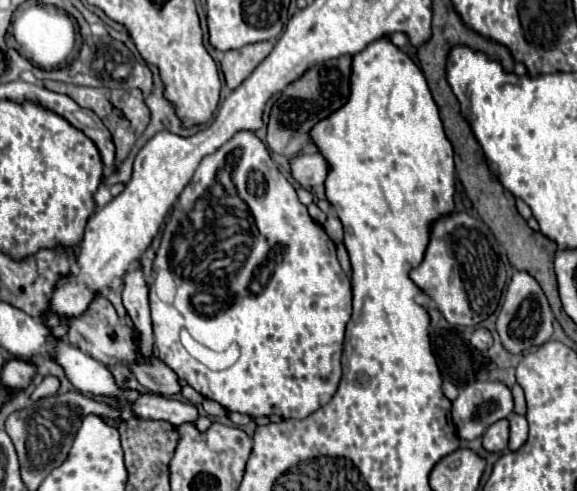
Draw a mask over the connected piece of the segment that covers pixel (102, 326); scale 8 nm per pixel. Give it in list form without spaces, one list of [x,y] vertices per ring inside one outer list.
[[[104,296],[96,298],[96,302],[92,302],[92,306],[86,310],[84,316],[70,320],[68,340],[78,342],[82,352],[90,354],[92,358],[96,358],[102,364],[118,364],[120,360],[132,362],[134,354],[138,354],[134,330],[130,326],[126,326],[126,324],[120,324],[112,304]]]

